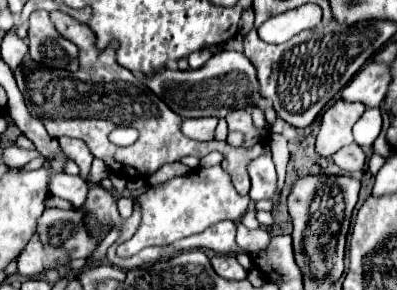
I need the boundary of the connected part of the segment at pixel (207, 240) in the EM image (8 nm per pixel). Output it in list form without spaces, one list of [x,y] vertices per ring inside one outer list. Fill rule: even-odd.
[[[232,221],[216,223],[198,235],[192,235],[188,241],[188,249],[210,249],[214,253],[247,253],[242,250],[236,241],[236,225]]]

